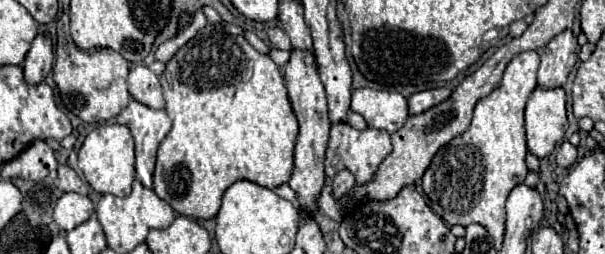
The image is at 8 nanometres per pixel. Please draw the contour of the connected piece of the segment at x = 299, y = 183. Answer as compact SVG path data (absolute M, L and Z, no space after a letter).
M291 48L291 58L285 64L285 86L289 92L289 100L293 104L293 110L297 114L297 120L299 120L299 136L297 136L297 144L295 144L295 170L289 178L289 186L297 192L301 212L313 214L313 212L317 212L317 196L325 182L323 160L325 160L325 150L327 150L327 142L329 142L331 122L327 118L325 88L317 74L315 58L313 58L311 50Z

